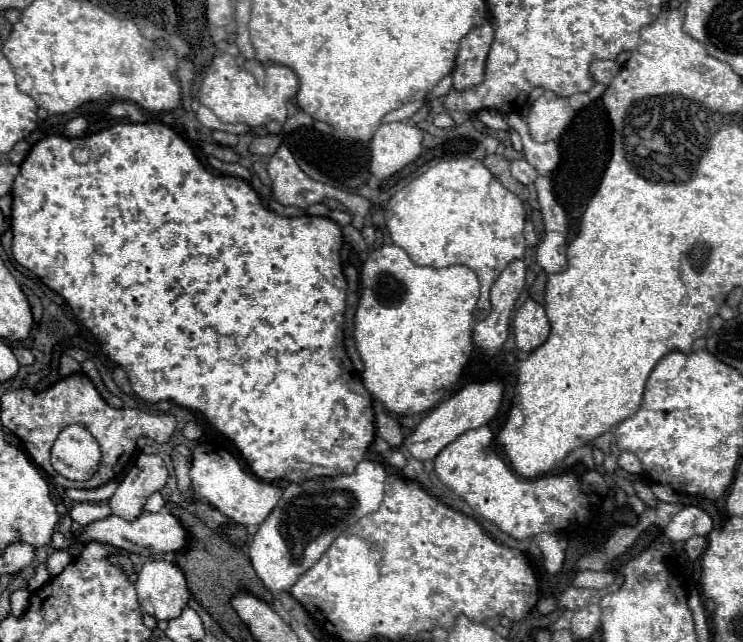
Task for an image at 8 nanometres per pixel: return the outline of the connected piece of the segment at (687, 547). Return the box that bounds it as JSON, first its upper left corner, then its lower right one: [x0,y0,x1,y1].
[684,535,706,559]

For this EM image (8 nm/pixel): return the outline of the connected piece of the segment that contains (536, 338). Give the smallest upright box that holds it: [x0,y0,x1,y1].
[512,299,550,353]

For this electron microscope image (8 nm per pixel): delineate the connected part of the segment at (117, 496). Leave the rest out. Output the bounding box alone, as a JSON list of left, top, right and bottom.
[108,455,168,521]

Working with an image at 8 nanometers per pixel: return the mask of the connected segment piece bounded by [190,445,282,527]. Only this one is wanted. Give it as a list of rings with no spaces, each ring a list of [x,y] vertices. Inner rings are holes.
[[[198,445],[192,451],[190,479],[192,479],[192,489],[198,497],[202,497],[218,511],[222,511],[224,515],[246,527],[258,527],[276,507],[276,501],[280,499],[282,493],[280,487],[276,487],[274,483],[260,481],[252,473],[246,473],[230,451],[212,445]]]

